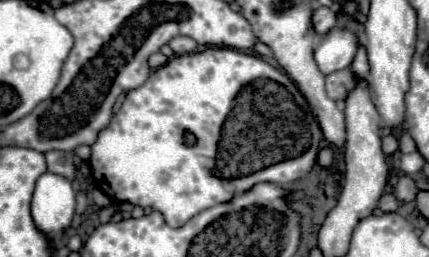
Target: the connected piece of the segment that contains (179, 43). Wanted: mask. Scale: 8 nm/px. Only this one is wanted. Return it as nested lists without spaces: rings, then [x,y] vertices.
[[[179,35],[169,41],[169,47],[175,51],[175,55],[185,55],[185,53],[193,53],[197,49],[197,43],[191,37]]]

